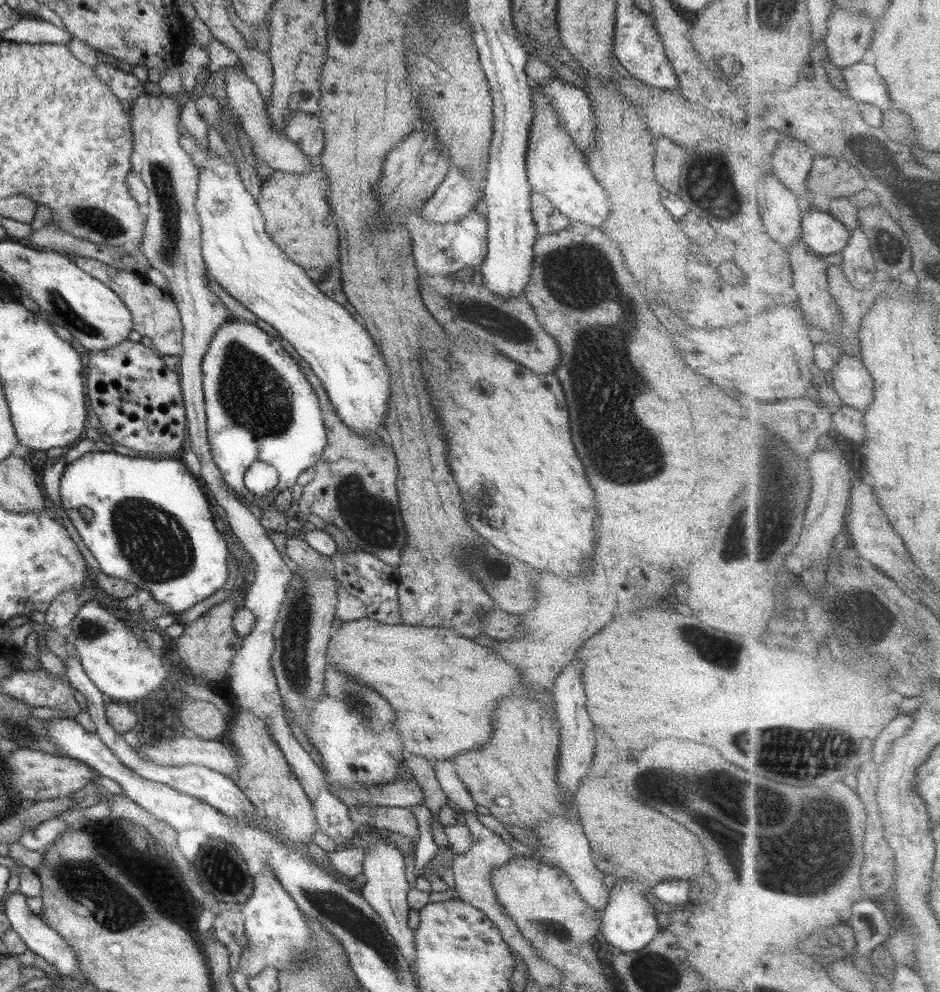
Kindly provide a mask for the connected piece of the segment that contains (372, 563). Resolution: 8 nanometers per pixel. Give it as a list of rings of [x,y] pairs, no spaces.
[[[351,549],[347,554],[334,554],[331,561],[335,566],[335,578],[348,594],[360,599],[366,607],[366,618],[387,625],[400,624],[400,607],[398,604],[398,569],[386,564],[379,558],[366,552]]]

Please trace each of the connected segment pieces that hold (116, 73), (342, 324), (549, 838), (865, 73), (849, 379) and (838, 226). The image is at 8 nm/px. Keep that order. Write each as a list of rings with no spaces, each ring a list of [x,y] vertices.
[[[104,63],[92,67],[96,76],[112,90],[128,110],[133,100],[146,91],[144,84],[128,69],[122,70]]]
[[[190,133],[181,134],[180,146],[192,157],[198,171],[196,193],[196,212],[200,217],[201,253],[210,279],[248,308],[252,315],[264,320],[286,339],[300,358],[310,366],[312,372],[321,380],[326,394],[331,400],[336,415],[350,428],[361,435],[376,435],[387,441],[384,433],[384,421],[388,416],[388,399],[390,394],[390,375],[388,365],[384,362],[376,341],[364,327],[362,321],[354,315],[348,306],[328,299],[318,289],[318,284],[308,274],[294,264],[287,254],[268,236],[265,231],[265,218],[262,216],[255,196],[246,188],[236,167],[226,162],[209,146],[201,145]]]
[[[554,815],[544,824],[536,826],[533,831],[539,838],[540,846],[537,853],[543,860],[549,862],[552,867],[564,871],[570,877],[572,886],[580,893],[580,897],[590,909],[604,910],[609,902],[609,892],[602,882],[605,874],[596,868],[594,860],[592,860],[590,842],[588,842],[582,826],[570,818]]]
[[[865,60],[843,70],[847,91],[859,102],[868,102],[883,110],[896,108],[893,94],[875,62]]]
[[[844,352],[833,370],[833,376],[834,387],[844,404],[868,413],[870,404],[874,402],[877,383],[874,382],[874,376],[865,361]]]
[[[825,208],[808,209],[803,222],[804,241],[824,256],[844,252],[851,243],[853,232]]]

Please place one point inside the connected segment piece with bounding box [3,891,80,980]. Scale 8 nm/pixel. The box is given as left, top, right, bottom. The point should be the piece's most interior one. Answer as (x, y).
(38, 936)

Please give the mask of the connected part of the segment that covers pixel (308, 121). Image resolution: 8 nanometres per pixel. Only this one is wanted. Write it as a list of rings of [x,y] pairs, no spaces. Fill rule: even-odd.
[[[291,112],[285,128],[287,137],[310,157],[315,157],[324,148],[322,121],[318,114]]]

